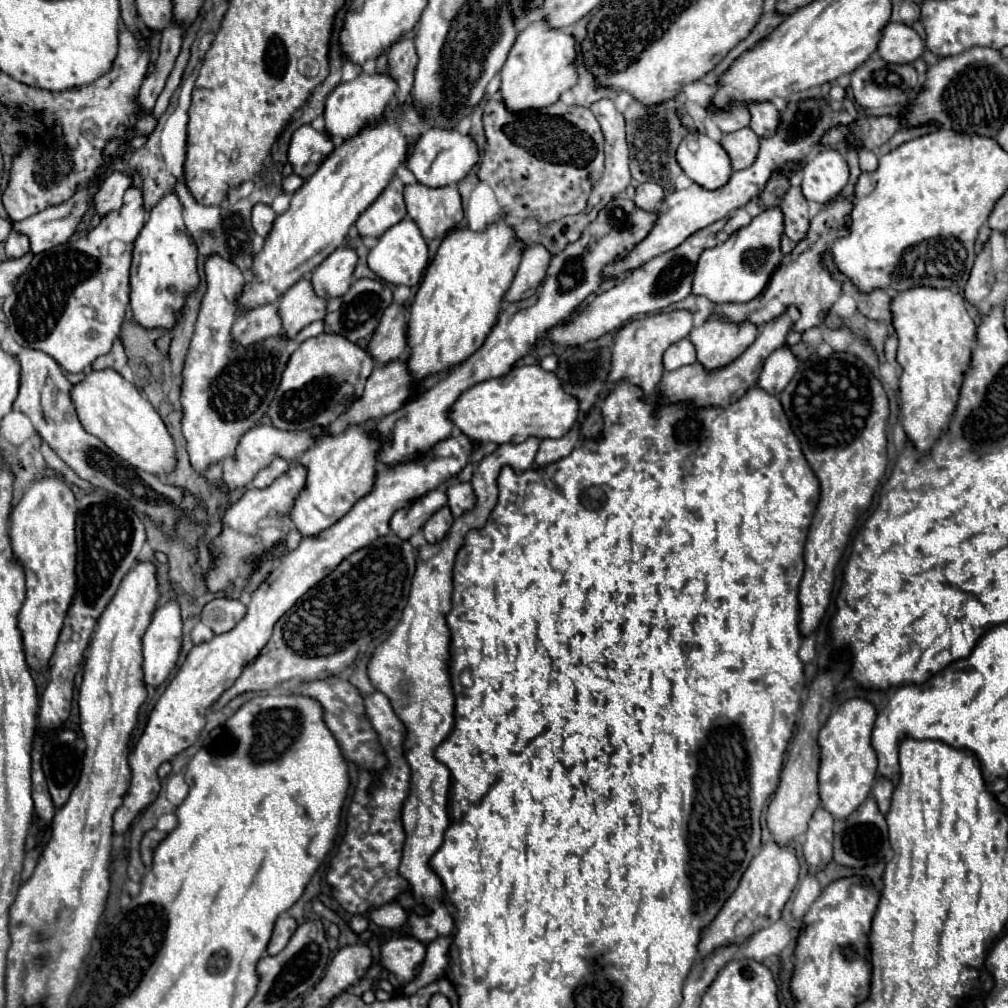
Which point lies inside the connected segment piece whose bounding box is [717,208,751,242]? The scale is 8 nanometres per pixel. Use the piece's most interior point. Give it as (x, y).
(739, 218)

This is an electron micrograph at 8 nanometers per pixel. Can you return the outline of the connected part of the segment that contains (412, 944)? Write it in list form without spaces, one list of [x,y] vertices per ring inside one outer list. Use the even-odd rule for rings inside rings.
[[[413,936],[387,938],[381,946],[381,962],[405,986],[411,982],[411,974],[423,964],[425,950],[427,946]]]

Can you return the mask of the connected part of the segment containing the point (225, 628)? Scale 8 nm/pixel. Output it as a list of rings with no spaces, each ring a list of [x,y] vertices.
[[[217,598],[203,608],[201,620],[215,634],[225,634],[239,624],[239,620],[245,616],[245,612],[247,612],[247,608],[239,600]]]

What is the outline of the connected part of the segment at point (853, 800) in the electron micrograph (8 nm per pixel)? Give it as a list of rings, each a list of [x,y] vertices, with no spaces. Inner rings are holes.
[[[851,698],[833,710],[819,730],[819,800],[835,820],[843,820],[855,812],[871,792],[871,784],[877,774],[877,754],[871,746],[871,730],[875,718],[877,712],[873,704],[861,698]]]

